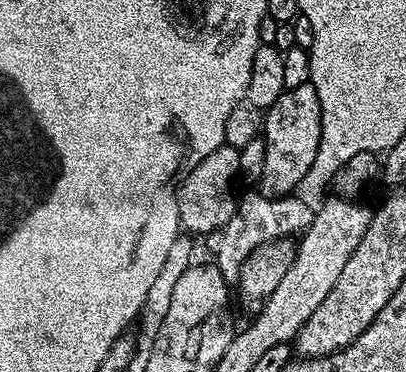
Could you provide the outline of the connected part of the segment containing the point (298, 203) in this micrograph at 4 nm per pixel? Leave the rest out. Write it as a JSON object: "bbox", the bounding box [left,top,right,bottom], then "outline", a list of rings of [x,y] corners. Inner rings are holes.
{"bbox":[216,192,315,284],"outline":[[[261,192],[254,194],[253,197],[246,194],[243,198],[241,195],[237,199],[232,220],[228,220],[228,224],[222,227],[220,237],[217,239],[219,242],[216,265],[226,281],[231,284],[237,283],[242,261],[253,250],[260,248],[266,242],[275,242],[278,238],[284,238],[287,235],[301,235],[303,230],[310,227],[314,219],[315,211],[308,208],[308,204],[304,204],[304,200],[296,196],[269,198]]]}

